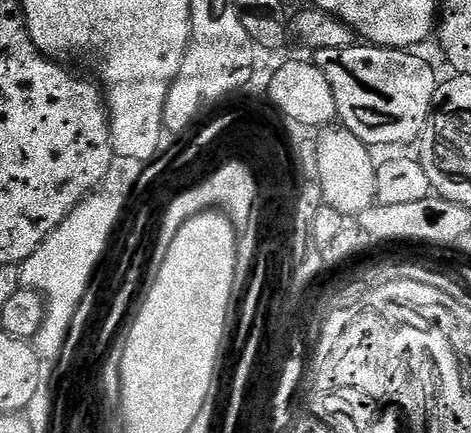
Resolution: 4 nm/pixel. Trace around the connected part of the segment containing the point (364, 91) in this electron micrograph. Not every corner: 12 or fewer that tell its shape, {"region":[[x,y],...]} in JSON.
{"region":[[411,49],[317,50],[339,125],[370,148],[423,135],[436,70]]}

